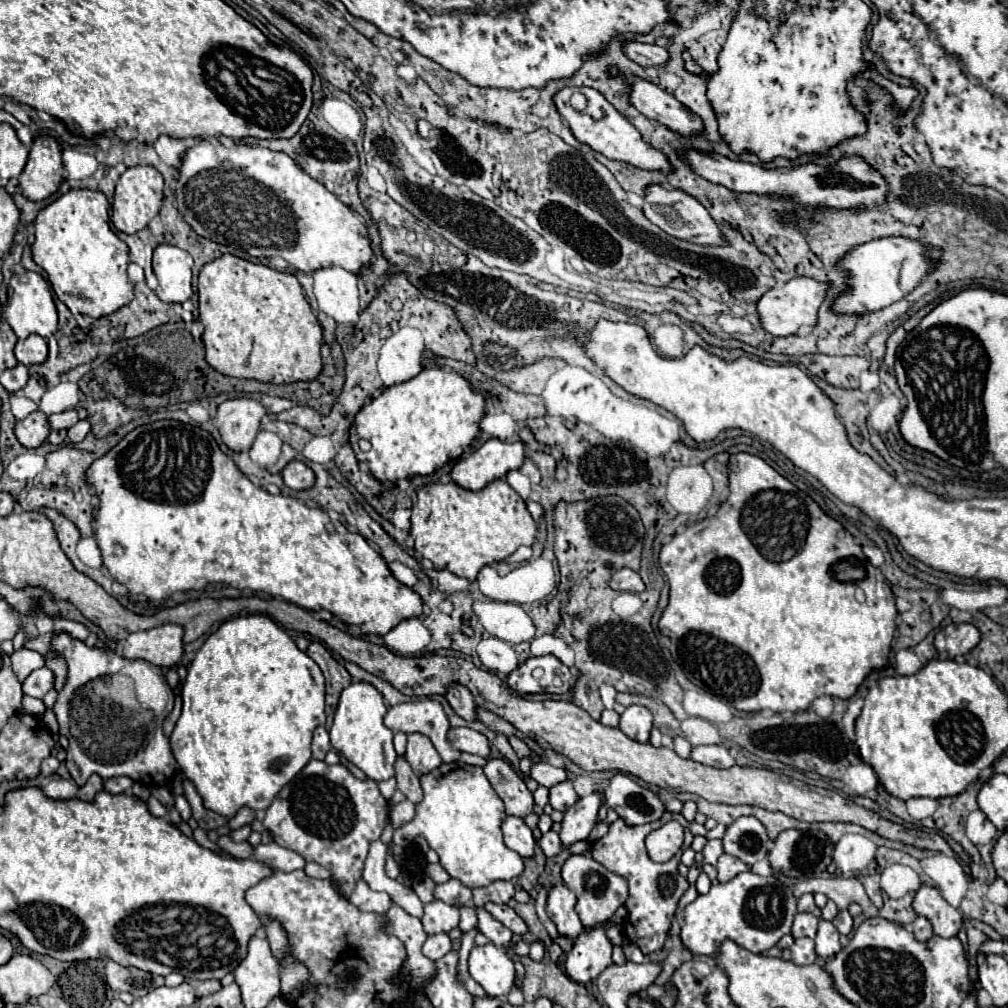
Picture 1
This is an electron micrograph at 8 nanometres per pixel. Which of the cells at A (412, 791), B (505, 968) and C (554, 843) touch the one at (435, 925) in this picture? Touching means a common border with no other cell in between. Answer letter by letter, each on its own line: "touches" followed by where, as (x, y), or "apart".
A: apart
B: apart
C: apart

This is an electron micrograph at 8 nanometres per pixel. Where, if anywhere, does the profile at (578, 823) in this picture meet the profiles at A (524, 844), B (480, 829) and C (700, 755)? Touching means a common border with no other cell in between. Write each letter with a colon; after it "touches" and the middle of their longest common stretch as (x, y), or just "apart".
A: apart
B: apart
C: apart

